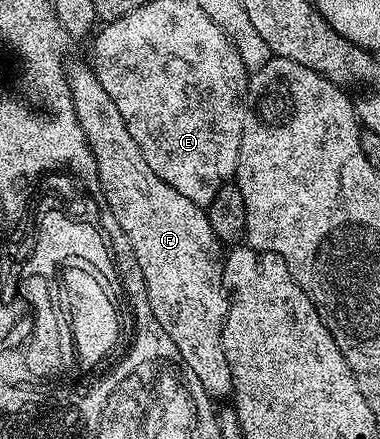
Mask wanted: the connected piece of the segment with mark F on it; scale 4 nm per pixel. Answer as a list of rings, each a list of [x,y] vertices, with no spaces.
[[[69,63],[66,68],[74,110],[82,126],[82,134],[94,154],[94,162],[98,162],[98,178],[109,213],[118,218],[118,226],[122,226],[134,258],[138,258],[138,266],[146,282],[146,294],[150,298],[150,310],[154,310],[154,318],[158,318],[160,324],[159,331],[175,342],[193,380],[202,382],[202,390],[206,390],[208,396],[231,397],[230,362],[226,362],[226,350],[222,350],[222,330],[230,303],[224,282],[225,249],[214,230],[210,230],[207,211],[190,202],[190,198],[178,194],[174,186],[162,182],[162,178],[158,178],[158,174],[146,166],[146,158],[142,158],[138,142],[130,138],[130,130],[126,130],[126,122],[122,122],[118,106],[114,106],[110,94],[102,90],[102,82],[98,82],[95,71],[87,63],[84,64]]]

